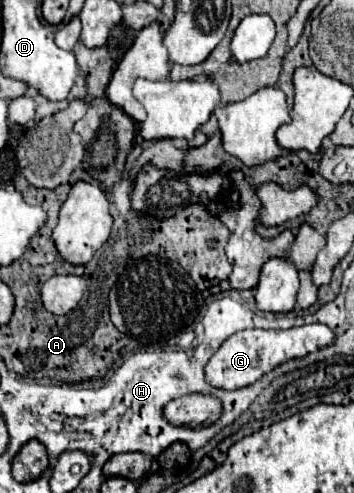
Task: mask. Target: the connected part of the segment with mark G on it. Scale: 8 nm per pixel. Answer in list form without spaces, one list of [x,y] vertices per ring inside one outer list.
[[[307,324],[289,330],[239,330],[229,336],[221,348],[209,358],[205,364],[205,380],[207,384],[223,390],[237,390],[257,382],[265,372],[273,370],[277,364],[287,362],[291,358],[301,358],[317,348],[325,348],[333,344],[335,334],[325,324]]]

